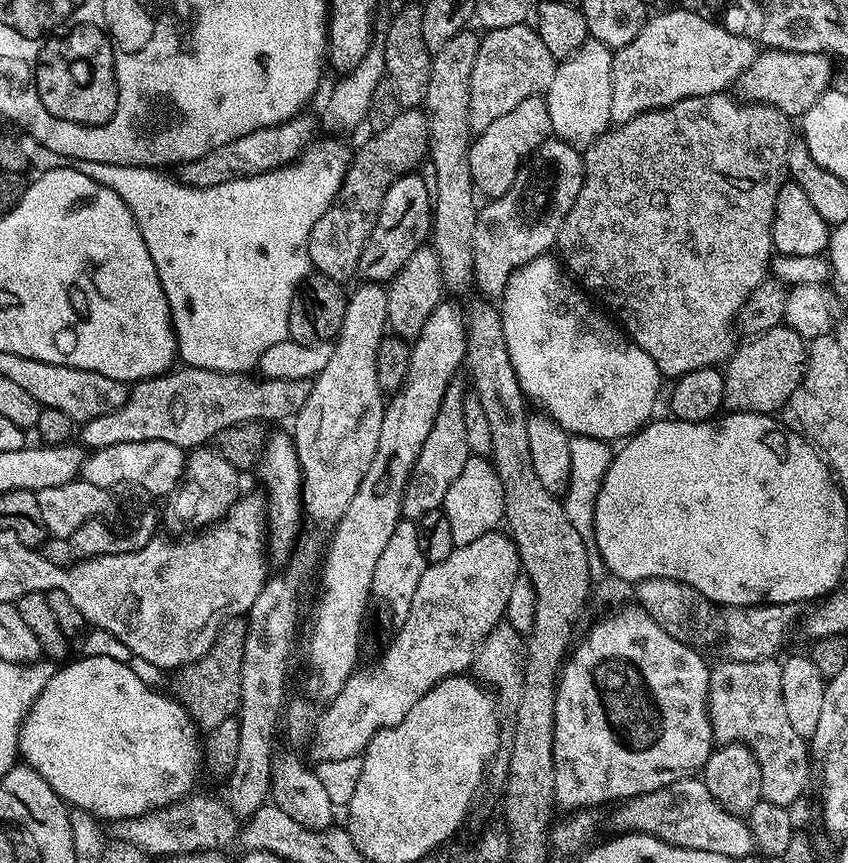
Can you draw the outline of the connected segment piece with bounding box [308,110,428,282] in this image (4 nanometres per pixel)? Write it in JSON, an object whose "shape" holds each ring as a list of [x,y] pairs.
{"shape":[[[420,110],[397,112],[397,116],[377,136],[370,137],[361,146],[360,152],[358,148],[334,202],[326,214],[314,222],[314,230],[310,230],[308,235],[309,265],[331,280],[347,282],[351,276],[357,275],[358,258],[374,230],[386,190],[390,190],[398,178],[415,173],[425,163],[428,154],[428,119]]]}

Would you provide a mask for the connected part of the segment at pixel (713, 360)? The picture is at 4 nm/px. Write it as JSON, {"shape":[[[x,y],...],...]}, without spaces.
{"shape":[[[727,91],[715,92],[709,96],[687,97],[685,100],[676,101],[664,107],[650,108],[637,116],[628,116],[625,124],[620,124],[617,128],[616,125],[609,127],[608,131],[603,132],[597,140],[587,145],[583,153],[582,190],[570,214],[566,214],[562,222],[562,230],[556,239],[559,259],[563,267],[574,277],[575,283],[585,293],[595,297],[601,305],[605,304],[603,307],[615,317],[628,339],[642,350],[646,350],[650,358],[654,358],[661,377],[664,378],[668,376],[679,378],[690,370],[720,366],[732,359],[732,353],[738,344],[734,325],[740,315],[740,307],[769,275],[774,257],[772,247],[774,206],[778,202],[778,190],[786,183],[786,177],[790,172],[788,150],[794,143],[793,121],[786,113],[768,104],[745,102],[735,95],[734,97],[728,95],[732,94]]]}

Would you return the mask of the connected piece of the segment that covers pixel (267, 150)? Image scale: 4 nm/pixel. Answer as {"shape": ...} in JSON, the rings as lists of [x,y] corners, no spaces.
{"shape":[[[301,114],[273,127],[252,131],[242,138],[235,139],[234,142],[228,142],[225,146],[204,154],[200,159],[192,159],[186,164],[179,165],[176,170],[177,180],[196,189],[209,189],[212,186],[225,185],[226,182],[273,172],[274,169],[292,164],[308,145],[313,143],[315,130],[316,126],[308,114]]]}

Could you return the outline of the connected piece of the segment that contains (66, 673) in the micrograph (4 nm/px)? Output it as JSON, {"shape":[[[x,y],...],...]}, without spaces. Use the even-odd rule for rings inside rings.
{"shape":[[[84,656],[73,664],[65,663],[57,667],[56,673],[49,678],[46,686],[38,694],[38,698],[32,703],[32,709],[28,711],[28,717],[24,719],[24,725],[20,727],[19,755],[23,763],[33,768],[54,790],[60,795],[61,800],[72,808],[81,808],[101,822],[115,822],[129,820],[145,816],[148,812],[154,812],[158,808],[167,808],[169,804],[175,804],[183,800],[193,791],[196,784],[196,775],[202,772],[202,736],[192,722],[188,711],[171,695],[163,696],[160,692],[151,692],[144,685],[144,680],[128,664],[115,660],[112,656]]]}

